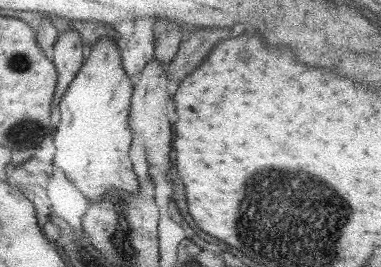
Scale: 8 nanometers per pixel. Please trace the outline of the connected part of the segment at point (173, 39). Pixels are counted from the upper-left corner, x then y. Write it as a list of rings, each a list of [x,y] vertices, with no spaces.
[[[155,21],[153,23],[153,33],[155,36],[153,60],[157,60],[161,65],[167,65],[177,53],[181,41],[181,29],[177,23],[169,21]]]

